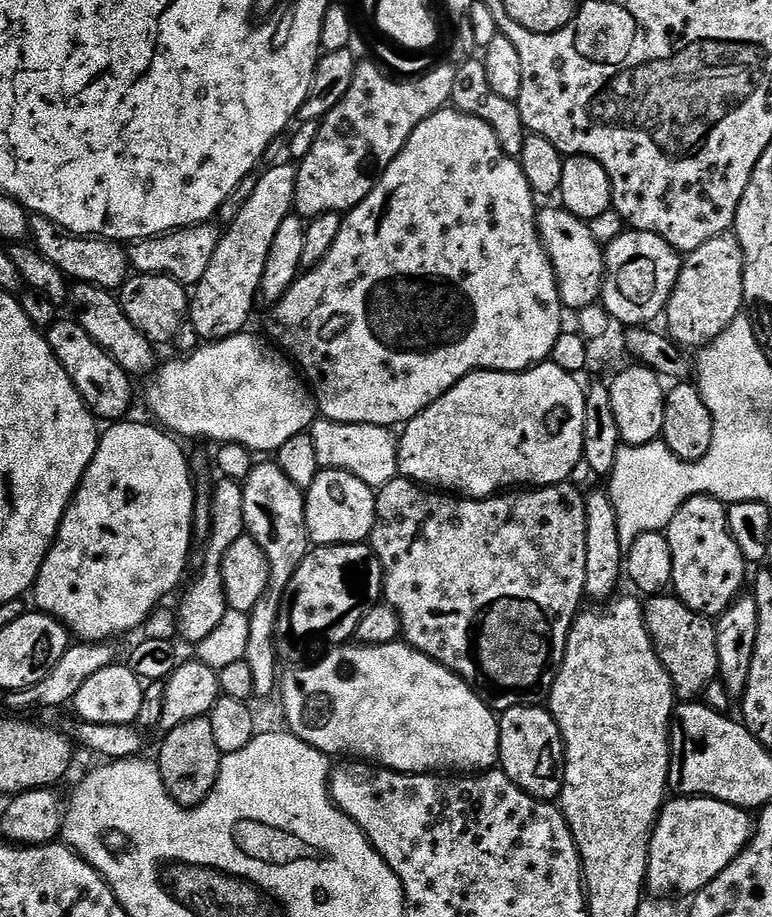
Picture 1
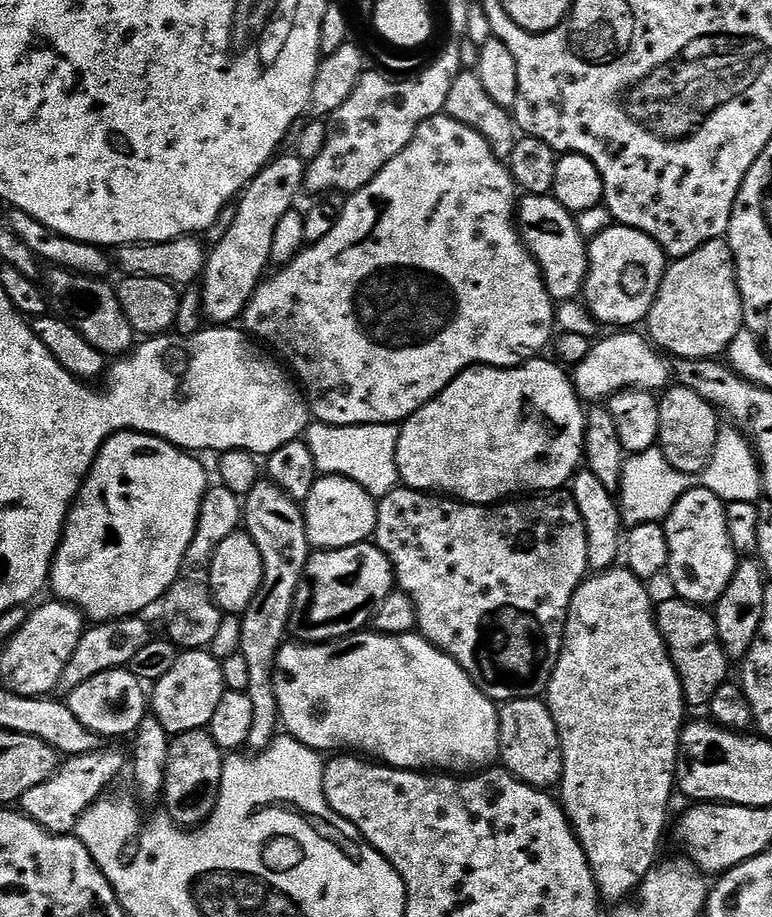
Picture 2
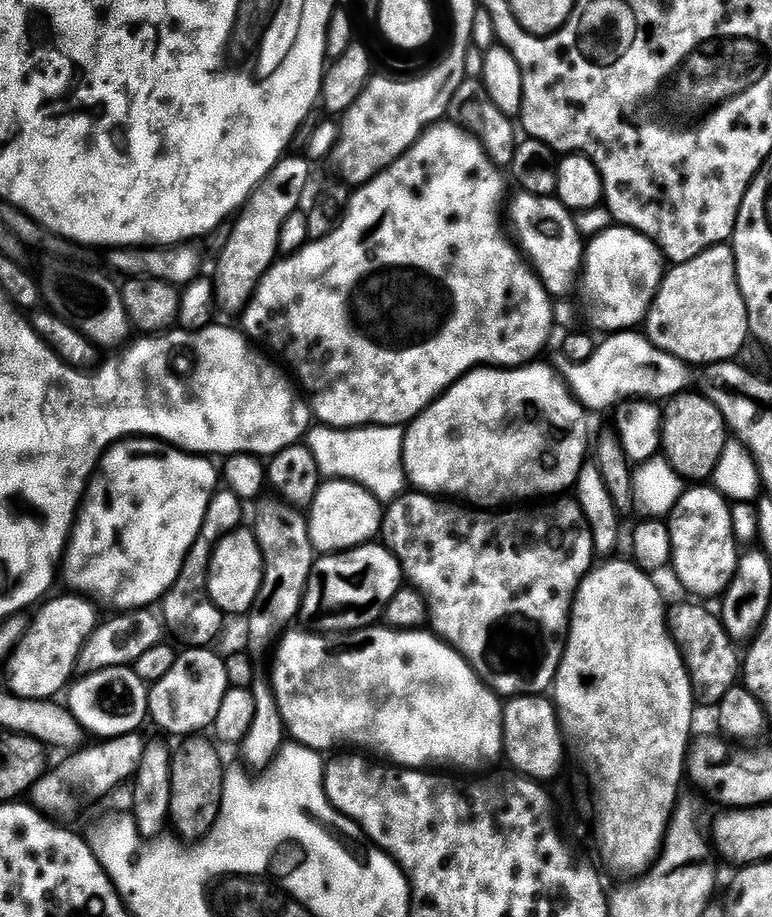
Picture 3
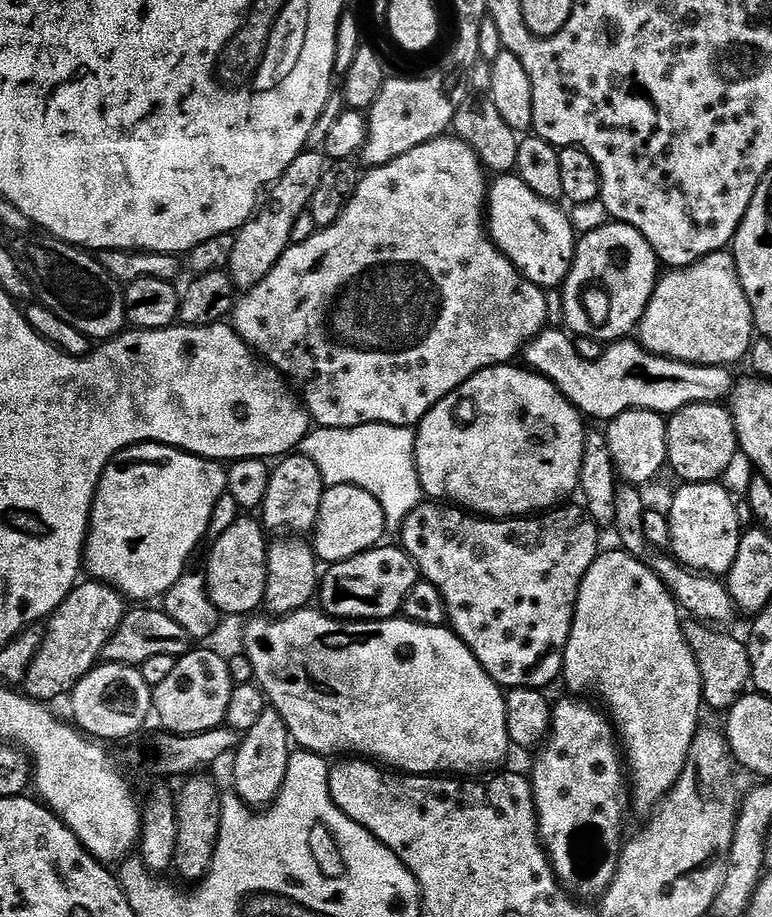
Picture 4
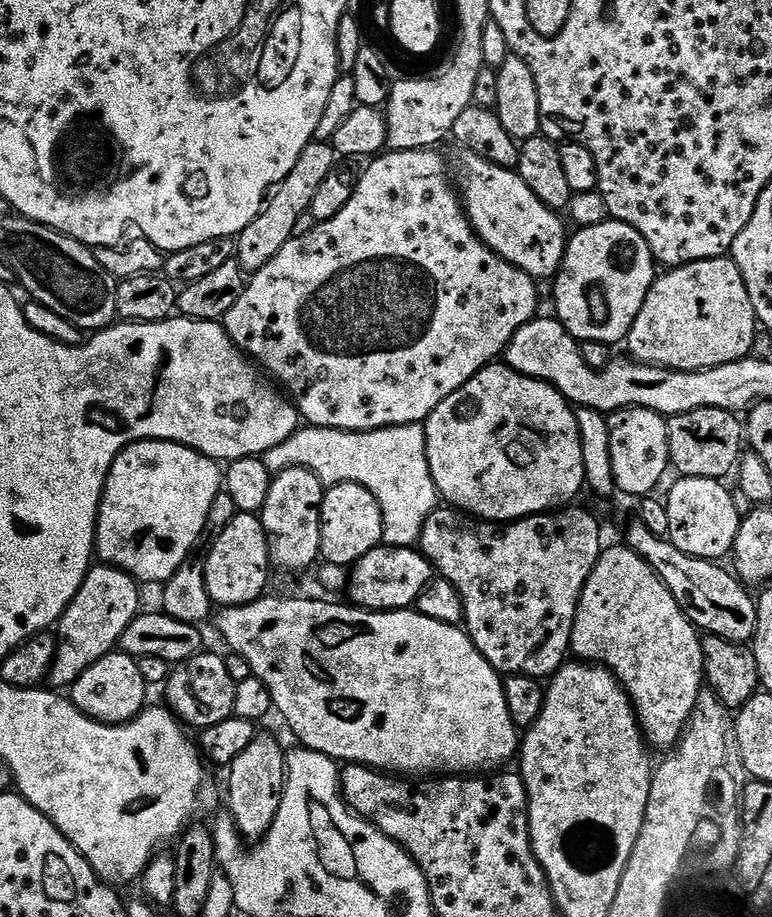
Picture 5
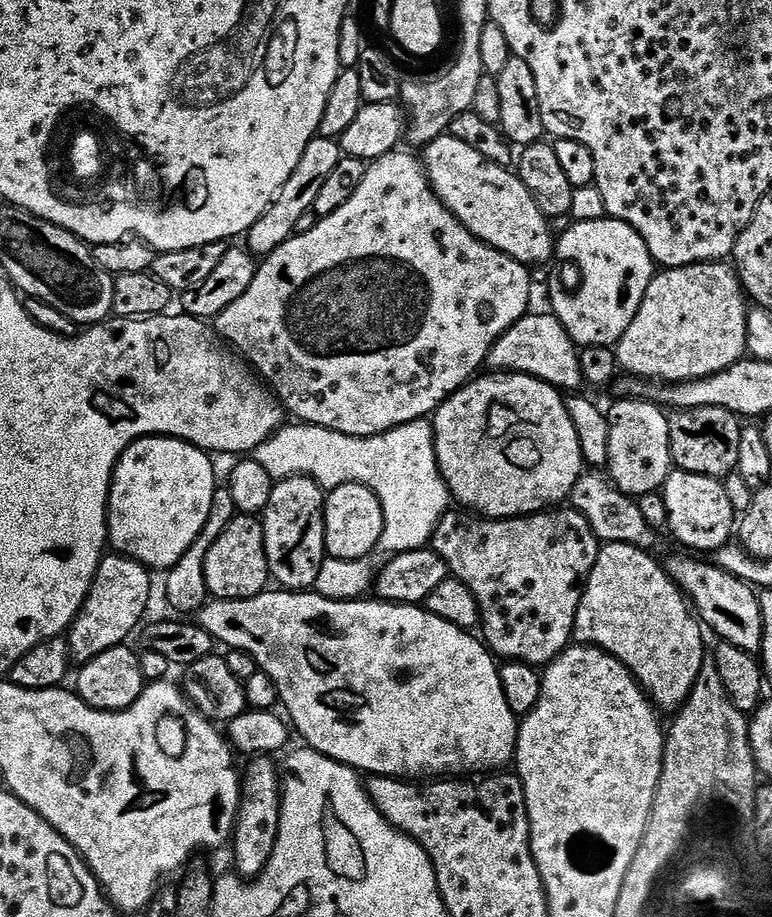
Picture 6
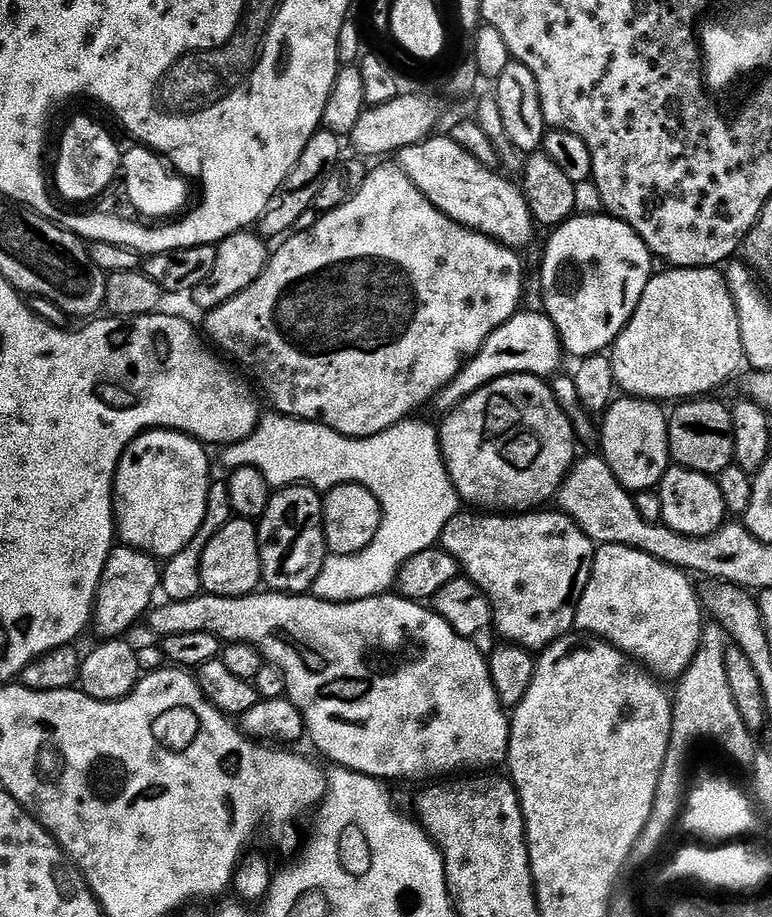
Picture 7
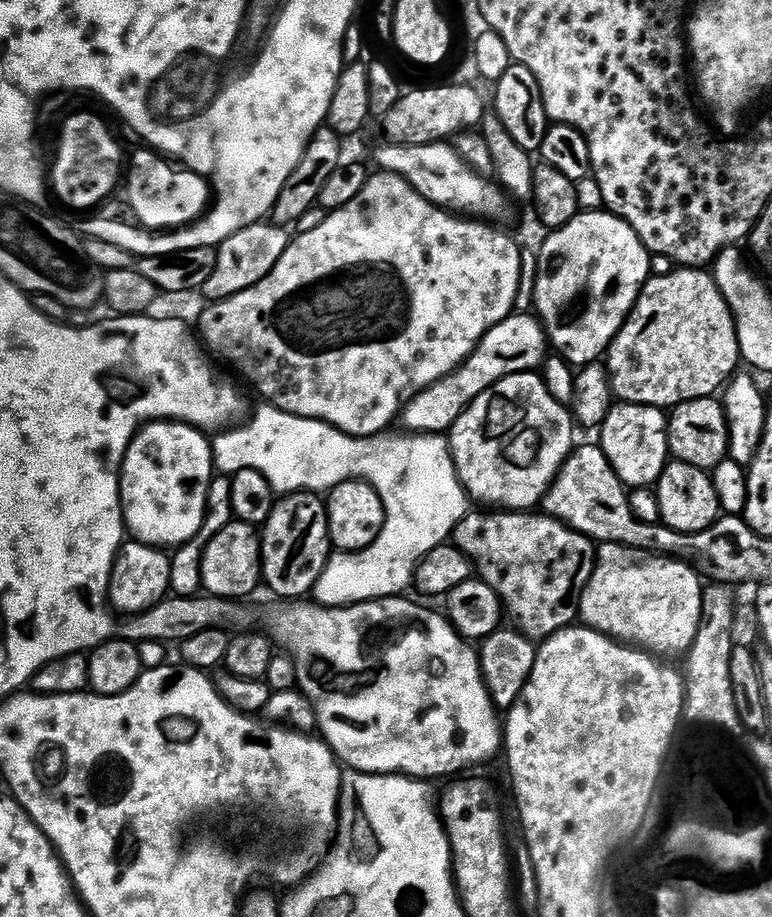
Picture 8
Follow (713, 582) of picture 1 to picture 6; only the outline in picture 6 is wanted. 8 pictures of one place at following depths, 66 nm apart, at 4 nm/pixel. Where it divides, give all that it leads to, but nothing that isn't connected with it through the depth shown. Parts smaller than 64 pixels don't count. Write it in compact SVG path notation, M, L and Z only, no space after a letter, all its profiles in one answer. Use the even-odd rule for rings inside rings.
M673 470L666 478L662 495L668 511L667 531L672 532L678 543L688 547L685 549L696 554L714 554L733 539L738 513L717 477Z

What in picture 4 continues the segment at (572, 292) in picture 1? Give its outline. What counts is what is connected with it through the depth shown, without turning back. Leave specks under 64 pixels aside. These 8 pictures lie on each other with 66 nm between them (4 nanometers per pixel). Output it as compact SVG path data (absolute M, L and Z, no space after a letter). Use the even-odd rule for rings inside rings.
M500 174L491 181L486 201L486 227L493 244L503 252L504 257L519 270L530 282L538 287L559 289L564 279L570 274L572 260L576 257L578 233L572 229L569 213L560 209L559 203L538 198L526 182L522 182L515 174Z

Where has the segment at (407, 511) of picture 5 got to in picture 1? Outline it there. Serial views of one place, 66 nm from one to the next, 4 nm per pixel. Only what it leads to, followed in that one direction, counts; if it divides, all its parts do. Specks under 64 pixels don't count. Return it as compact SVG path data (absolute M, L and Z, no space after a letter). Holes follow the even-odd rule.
M317 418L312 421L310 435L314 450L318 454L321 469L340 468L354 474L374 490L383 489L385 484L397 479L396 449L397 437L389 429L369 424L339 424L333 420Z

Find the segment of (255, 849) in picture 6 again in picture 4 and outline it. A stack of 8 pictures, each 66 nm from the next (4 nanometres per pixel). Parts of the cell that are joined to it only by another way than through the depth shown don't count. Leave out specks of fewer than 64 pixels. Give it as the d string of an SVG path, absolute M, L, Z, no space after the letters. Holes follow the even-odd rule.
M265 707L258 722L243 735L235 749L232 766L235 795L254 810L272 804L280 795L281 786L284 785L291 753L292 740L285 720L275 708Z

